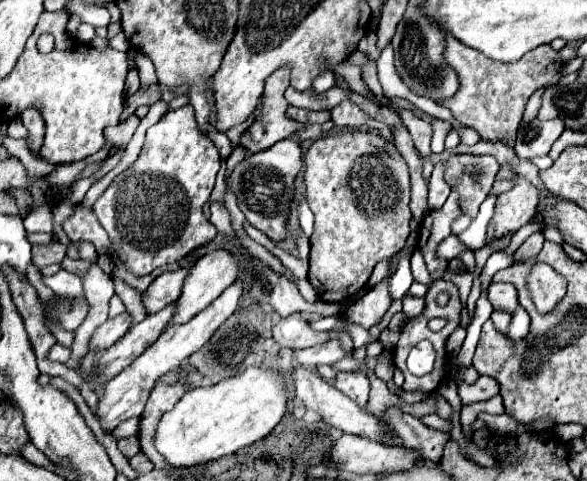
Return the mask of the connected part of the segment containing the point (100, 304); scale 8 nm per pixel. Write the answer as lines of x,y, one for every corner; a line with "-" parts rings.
98,265
90,267
90,271
82,279
82,283
84,283
84,293
86,293
86,301
88,301
90,309
88,309
84,323
76,329
72,357
66,363
66,367
70,367
70,369
78,369
80,357
84,357
84,353
88,351
88,339
108,319
108,301
114,295
112,277
108,273
104,273

